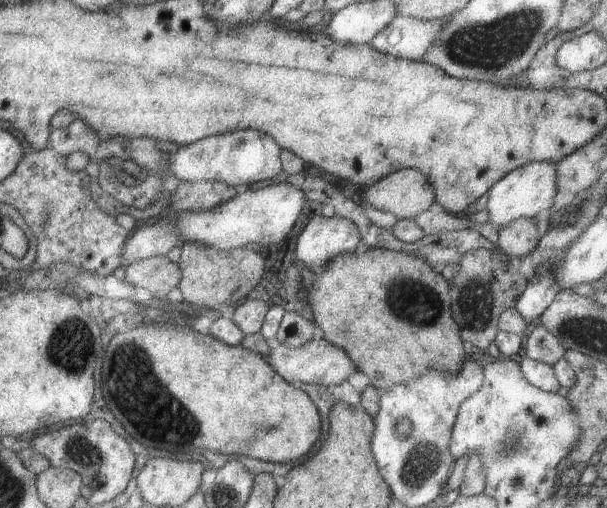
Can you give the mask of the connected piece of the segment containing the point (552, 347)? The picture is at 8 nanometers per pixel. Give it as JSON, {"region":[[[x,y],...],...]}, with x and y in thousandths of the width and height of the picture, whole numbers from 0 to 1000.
{"region":[[[886,638],[871,656],[865,671],[865,701],[909,720],[931,691],[919,677],[918,665],[908,659],[891,638]]]}

